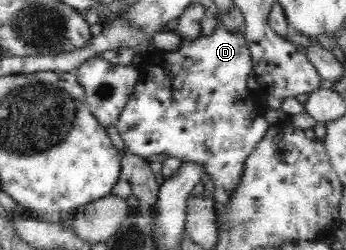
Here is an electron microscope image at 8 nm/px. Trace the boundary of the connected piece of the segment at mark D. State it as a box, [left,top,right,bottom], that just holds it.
[115,24,272,216]

